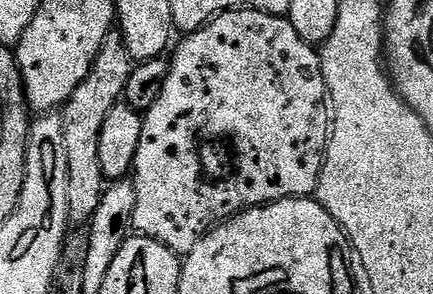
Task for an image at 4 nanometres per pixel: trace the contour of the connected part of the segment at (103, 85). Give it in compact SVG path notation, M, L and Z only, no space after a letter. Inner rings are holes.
M111 31L104 46L100 46L100 54L96 54L96 62L88 78L84 78L84 82L80 82L76 90L72 90L72 98L68 98L61 109L64 151L68 154L68 202L71 225L89 225L96 206L100 206L102 193L108 187L108 181L100 170L100 130L104 130L104 118L108 118L108 110L112 110L125 97L128 78L134 65L135 61L130 59L122 41L121 31Z

